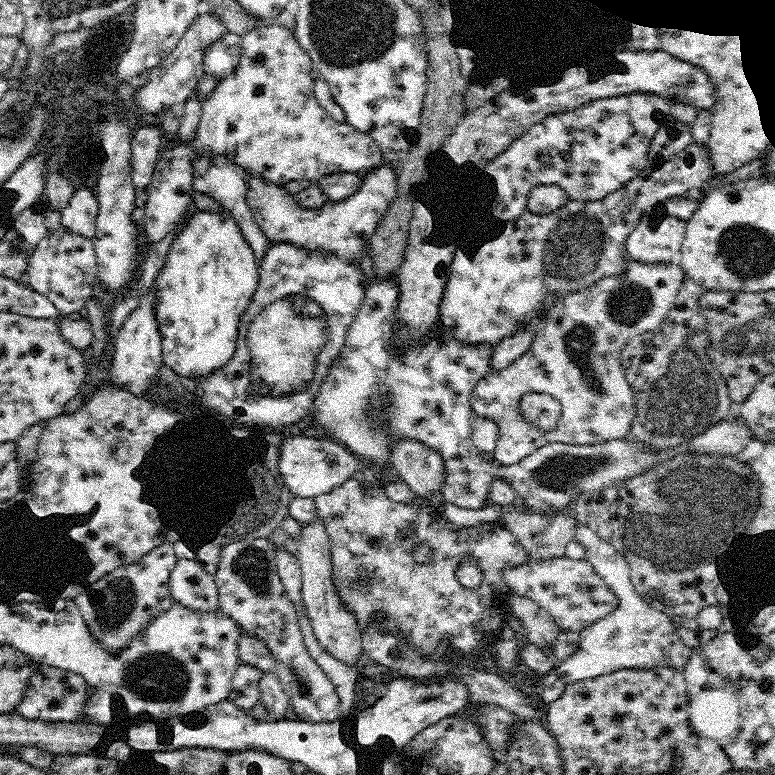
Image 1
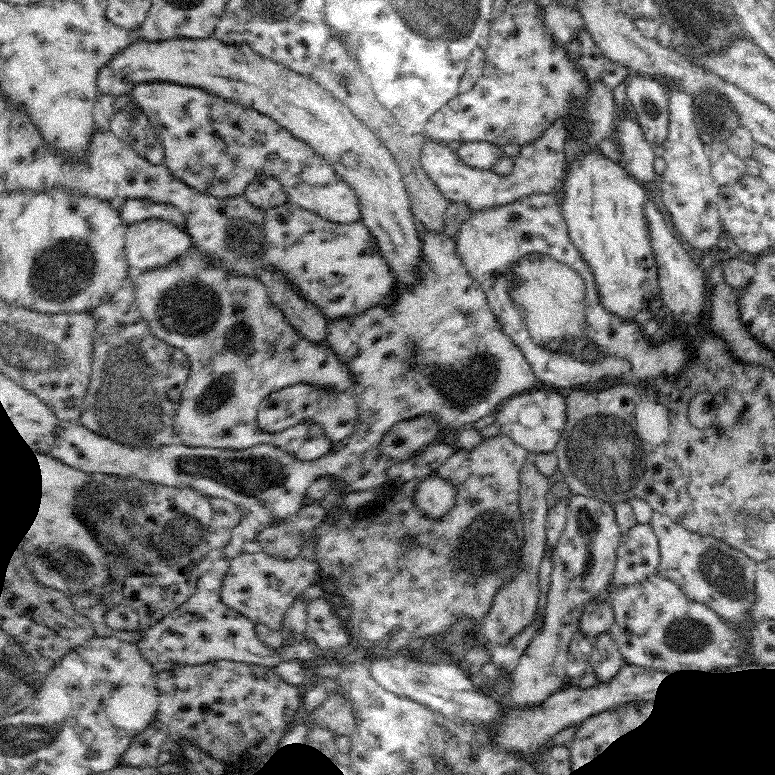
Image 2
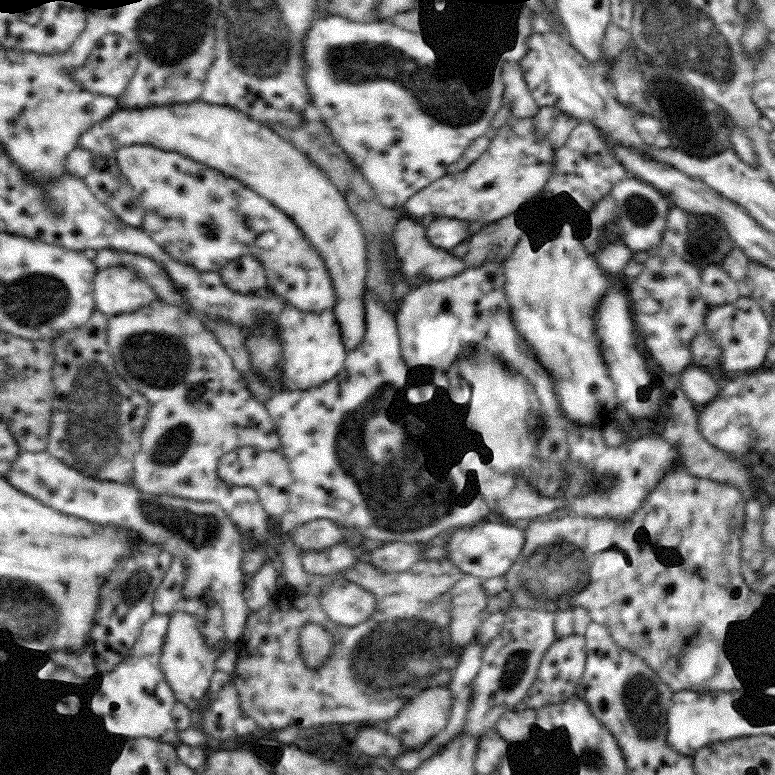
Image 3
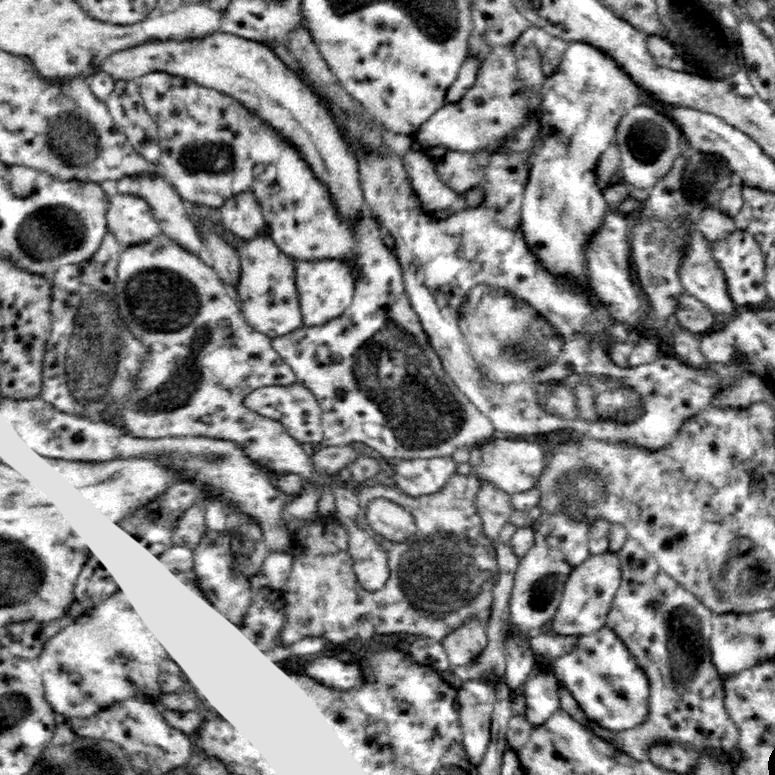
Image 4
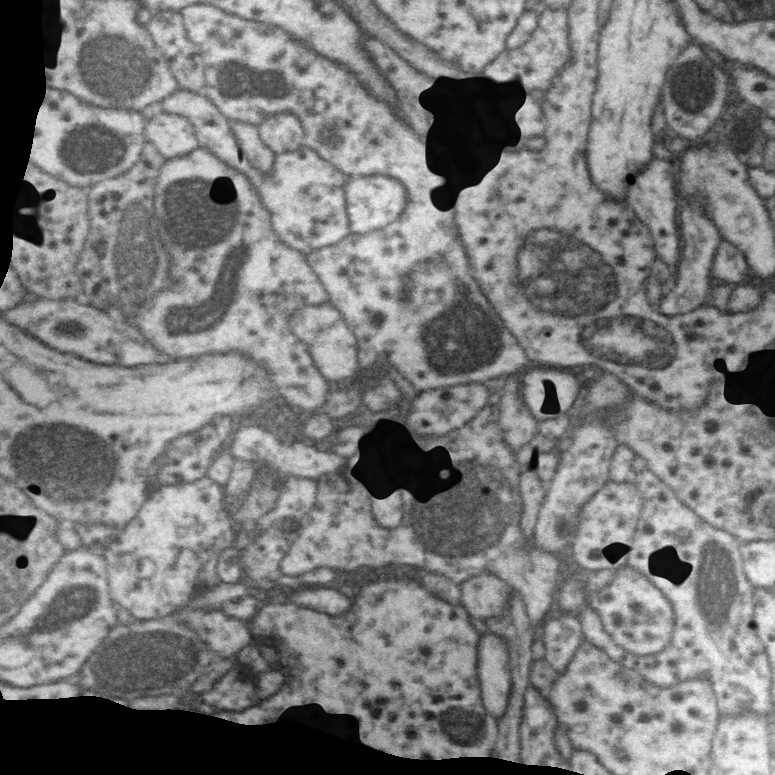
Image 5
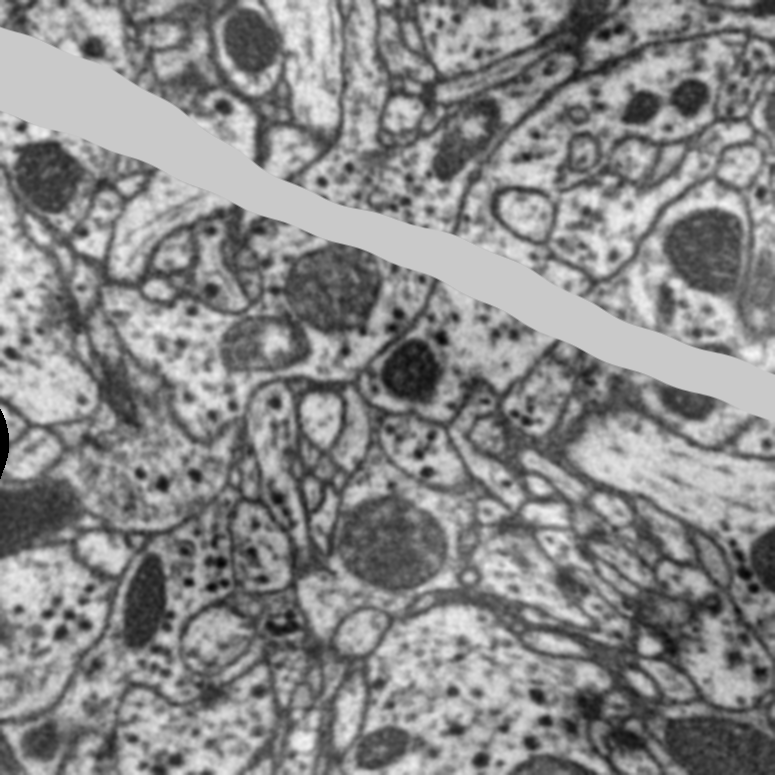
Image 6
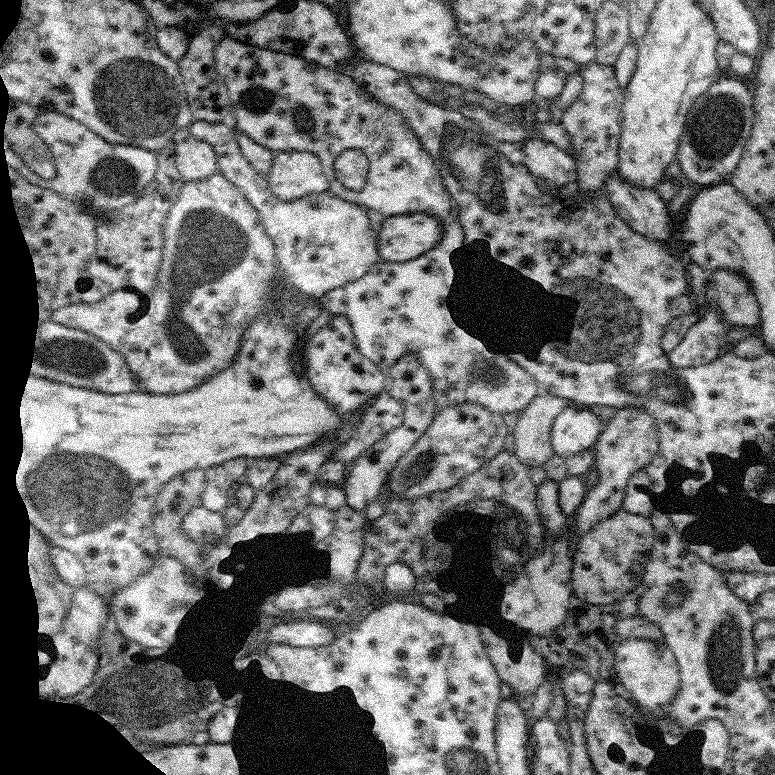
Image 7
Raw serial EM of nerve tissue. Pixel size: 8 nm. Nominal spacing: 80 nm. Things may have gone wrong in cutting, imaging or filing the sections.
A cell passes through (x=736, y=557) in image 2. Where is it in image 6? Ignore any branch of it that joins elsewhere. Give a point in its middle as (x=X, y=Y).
(x=172, y=577)

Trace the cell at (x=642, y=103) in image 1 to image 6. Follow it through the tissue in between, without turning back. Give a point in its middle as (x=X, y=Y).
(x=472, y=326)

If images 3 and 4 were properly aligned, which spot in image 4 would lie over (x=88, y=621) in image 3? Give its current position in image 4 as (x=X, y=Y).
(x=65, y=576)

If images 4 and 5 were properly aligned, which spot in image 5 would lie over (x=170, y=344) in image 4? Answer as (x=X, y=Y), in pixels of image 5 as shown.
(x=210, y=253)

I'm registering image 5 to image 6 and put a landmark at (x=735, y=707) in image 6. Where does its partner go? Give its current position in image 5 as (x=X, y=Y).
(x=142, y=617)

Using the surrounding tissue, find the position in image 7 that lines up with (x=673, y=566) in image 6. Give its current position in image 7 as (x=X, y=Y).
(x=210, y=514)

